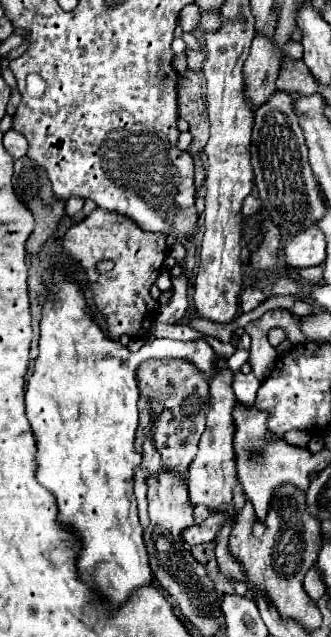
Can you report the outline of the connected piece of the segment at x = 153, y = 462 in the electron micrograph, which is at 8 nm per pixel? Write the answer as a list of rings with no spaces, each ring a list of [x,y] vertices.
[[[149,434],[149,438],[143,444],[143,460],[141,460],[141,466],[149,470],[149,476],[157,476],[157,472],[161,470],[161,458],[159,458],[159,452],[151,444],[151,434]]]

